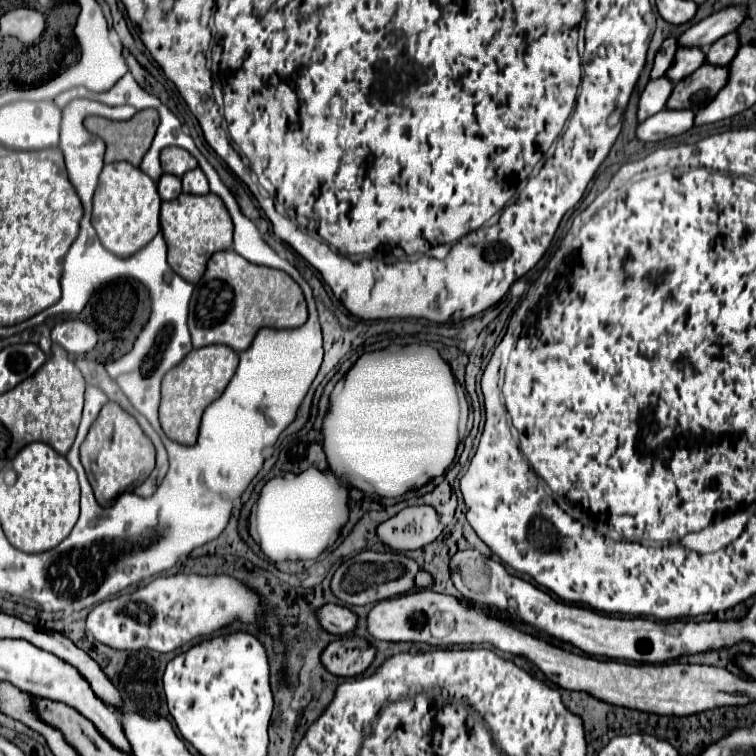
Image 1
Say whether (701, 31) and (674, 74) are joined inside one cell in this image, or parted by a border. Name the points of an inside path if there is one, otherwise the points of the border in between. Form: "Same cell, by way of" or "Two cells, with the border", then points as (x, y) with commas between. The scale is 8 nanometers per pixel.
Two cells, with the border (677, 47), (698, 47), (706, 50)

